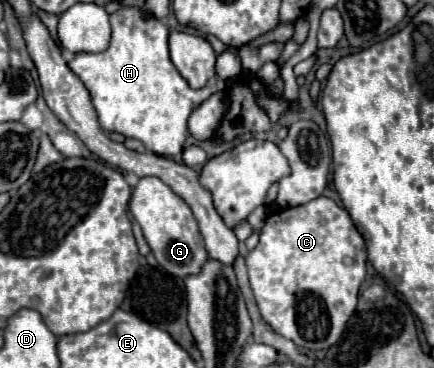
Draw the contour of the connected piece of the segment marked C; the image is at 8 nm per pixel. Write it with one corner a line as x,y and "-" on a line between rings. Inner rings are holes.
319,196
299,208
271,212
259,244
245,258
249,282
265,322
307,350
333,346
355,312
367,250
345,208

